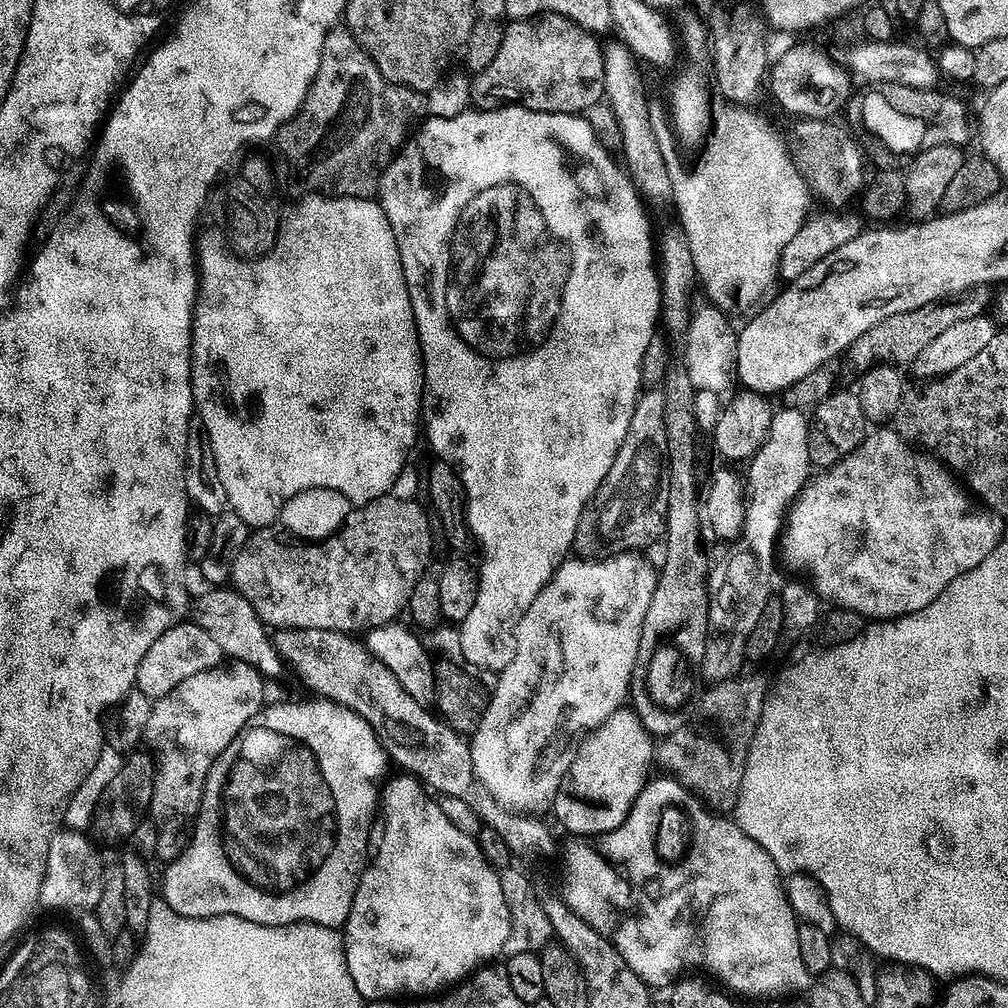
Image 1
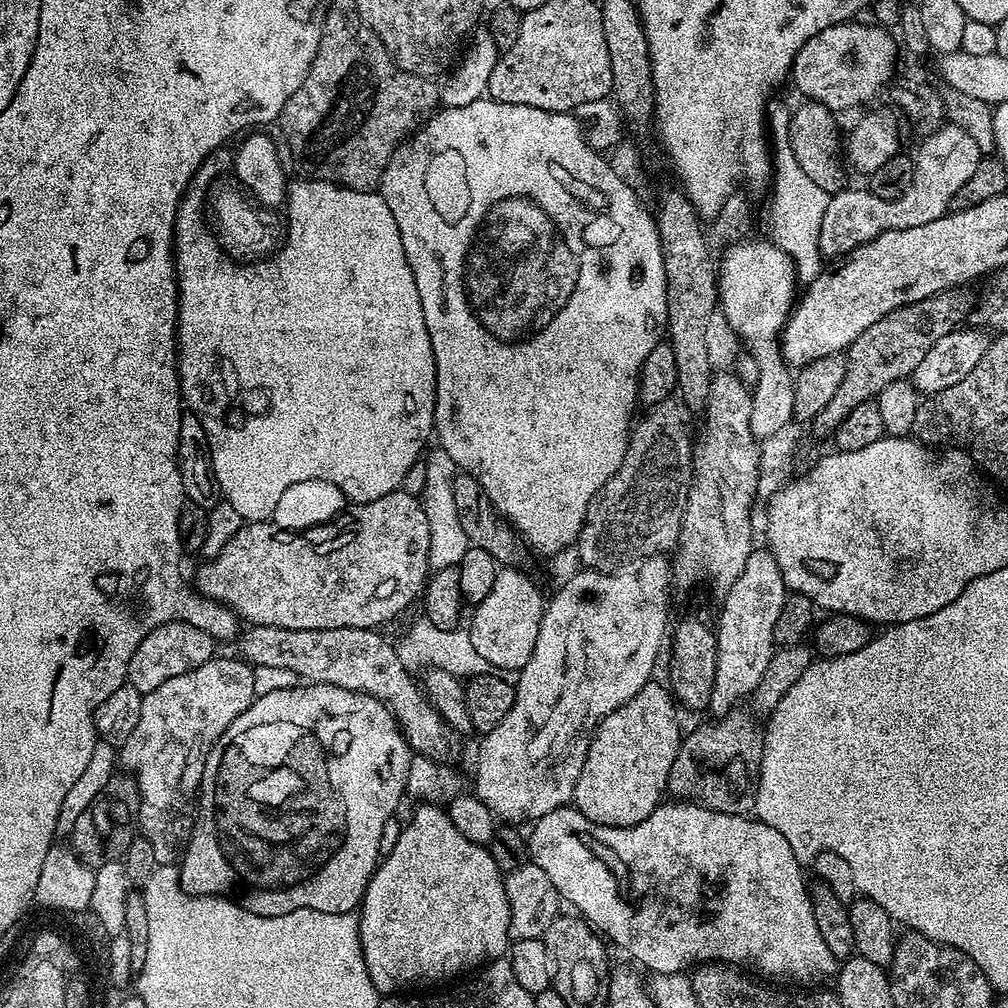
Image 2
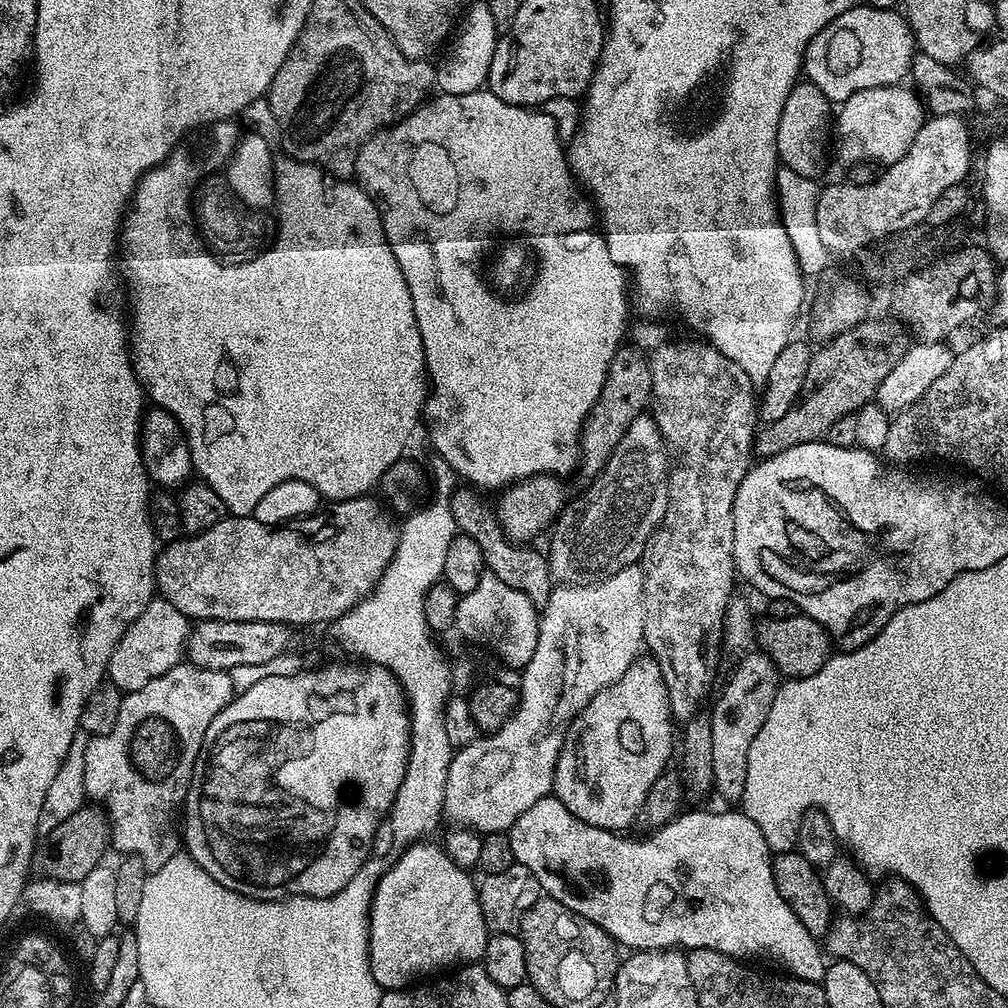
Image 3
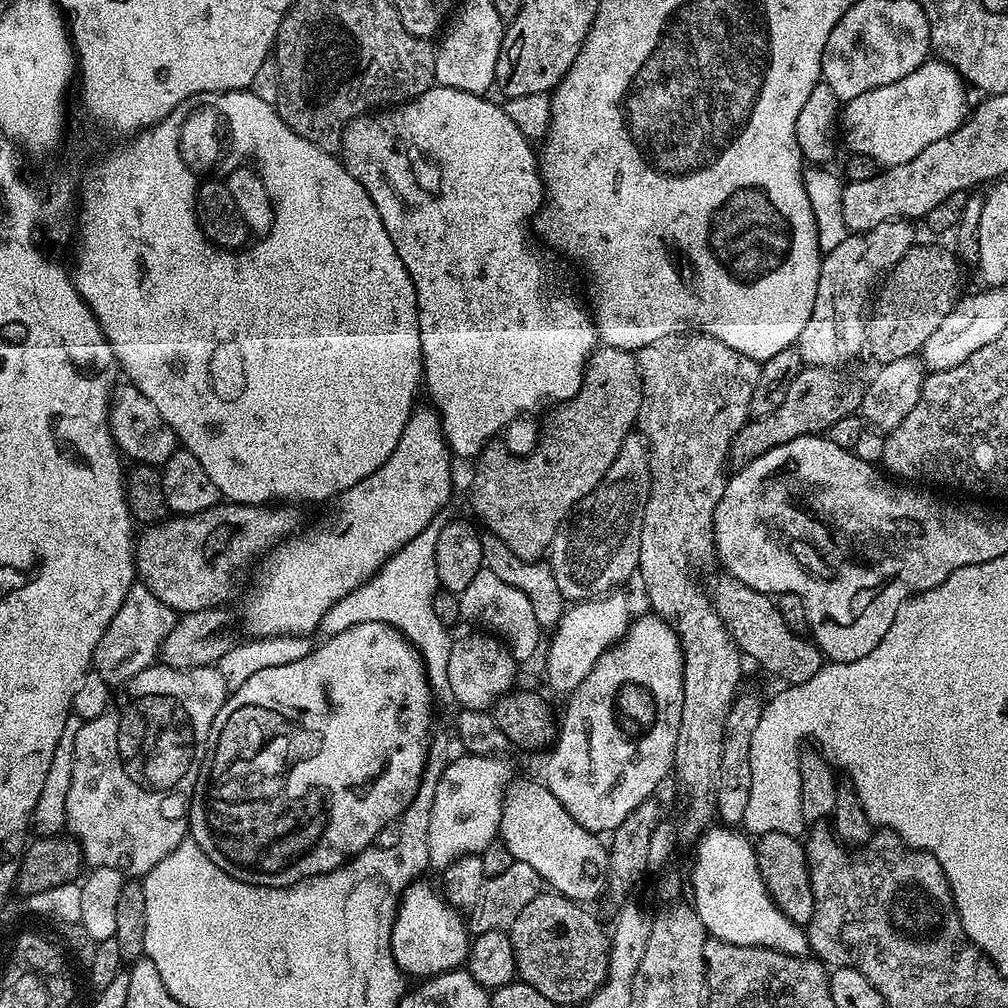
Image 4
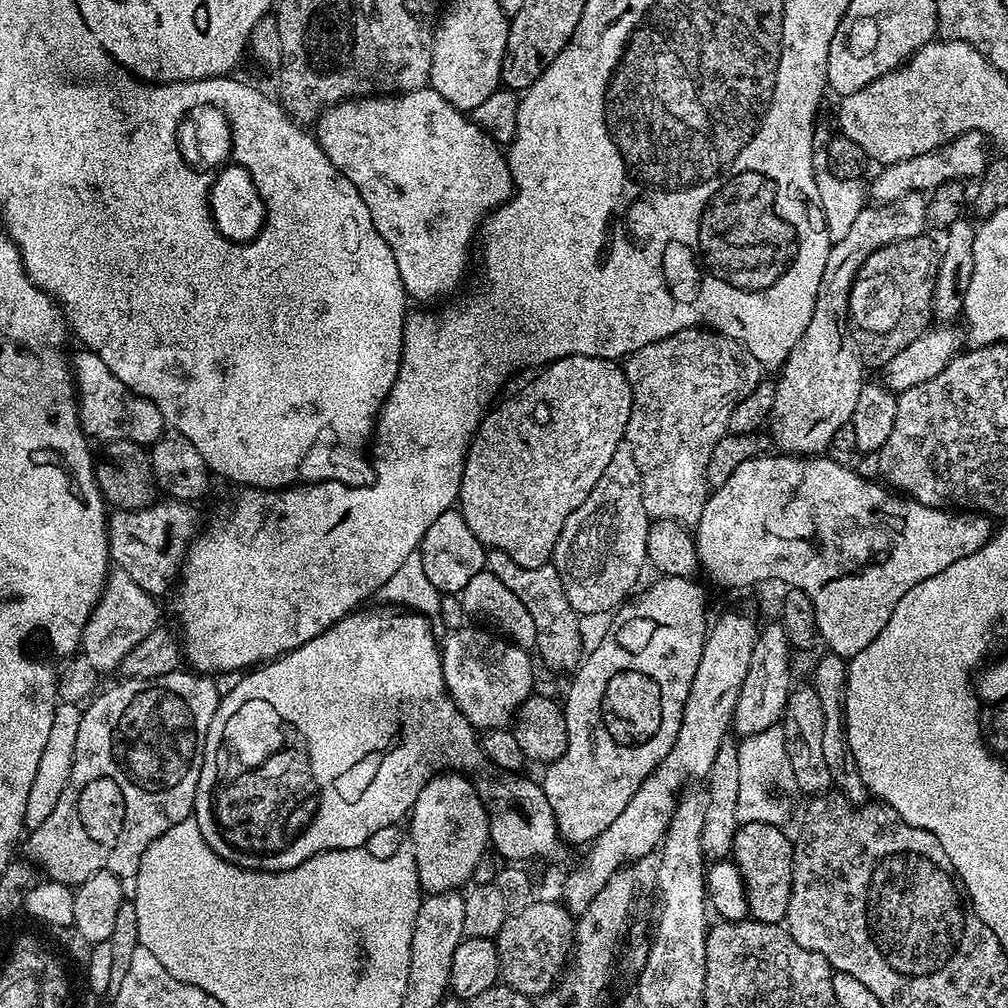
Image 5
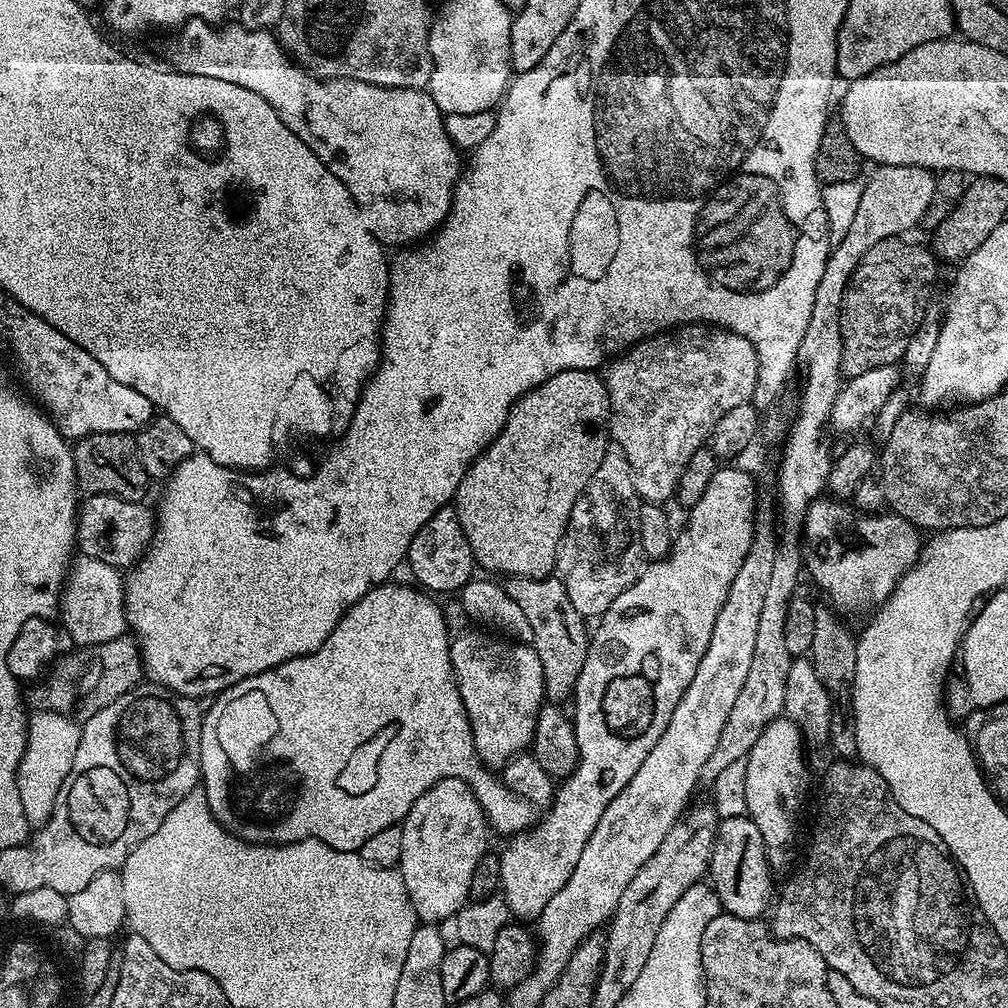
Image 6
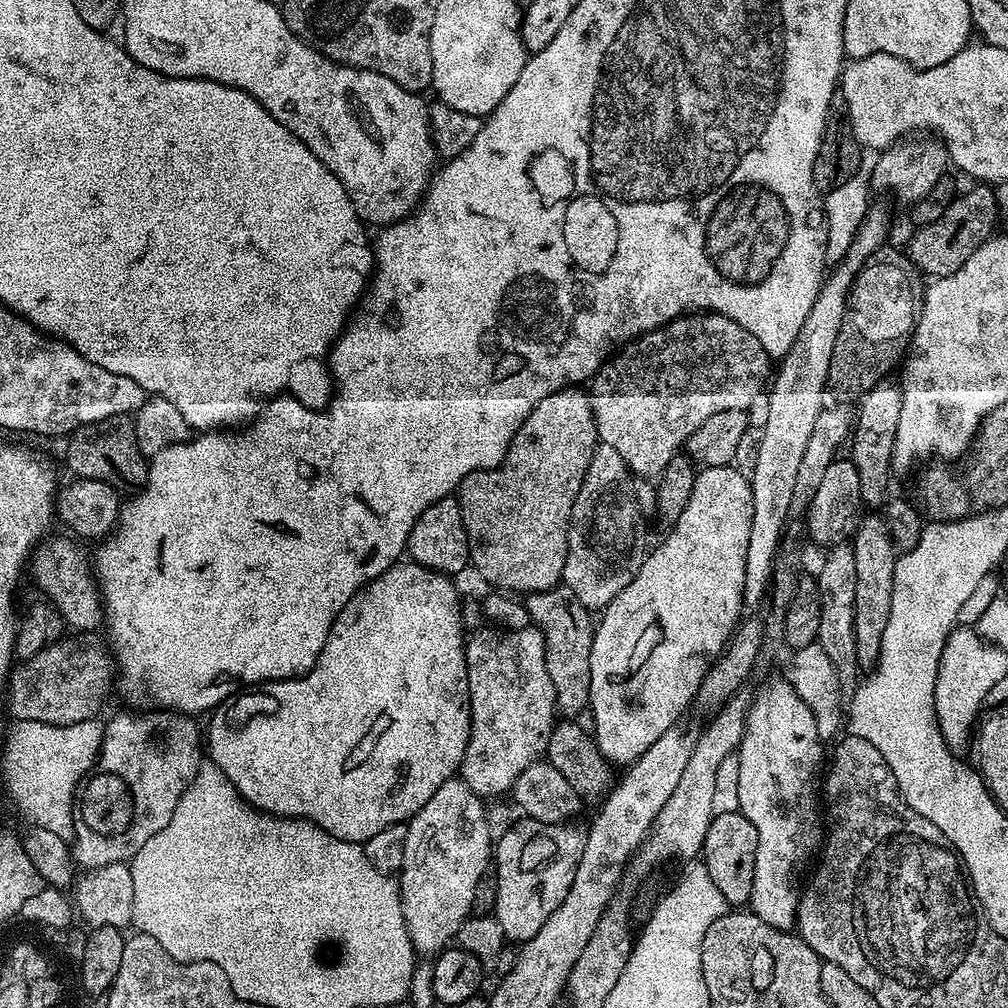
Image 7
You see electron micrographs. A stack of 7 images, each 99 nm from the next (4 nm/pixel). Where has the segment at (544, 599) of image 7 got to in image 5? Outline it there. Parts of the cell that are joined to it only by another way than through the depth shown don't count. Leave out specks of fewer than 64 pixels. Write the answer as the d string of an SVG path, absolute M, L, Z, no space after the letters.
M493 548L486 556L486 571L499 578L518 598L518 602L522 602L522 606L526 606L530 618L534 618L534 630L536 631L534 652L538 660L538 655L540 655L540 660L546 667L553 668L556 672L569 671L568 673L571 673L582 659L582 651L580 652L580 623L582 620L574 610L574 606L570 606L570 598L566 598L566 590L562 590L562 578L558 578L558 570L554 565L549 562L533 568L518 566L518 562L514 562L514 558L510 558L510 554Z

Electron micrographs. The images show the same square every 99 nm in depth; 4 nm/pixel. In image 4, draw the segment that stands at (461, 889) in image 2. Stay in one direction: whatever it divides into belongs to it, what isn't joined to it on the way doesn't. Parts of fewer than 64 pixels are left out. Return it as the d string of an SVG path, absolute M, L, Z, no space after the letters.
M413 882L404 889L396 916L392 919L392 957L405 977L438 976L461 967L468 959L470 928L459 911L439 891L425 882Z

